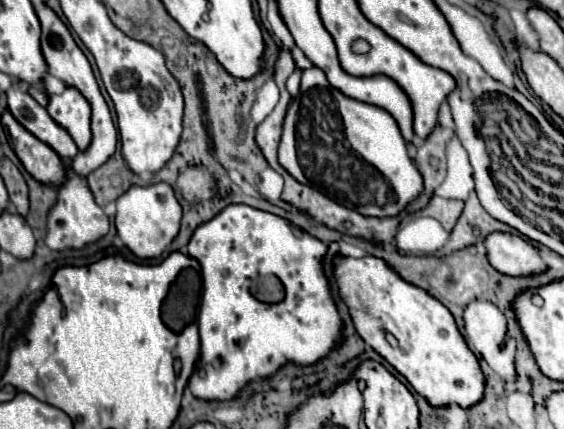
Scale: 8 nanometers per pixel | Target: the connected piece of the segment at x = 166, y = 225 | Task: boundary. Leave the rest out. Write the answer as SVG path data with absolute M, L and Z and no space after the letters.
M153 183L147 187L131 185L121 197L117 207L117 233L123 243L139 257L139 259L153 259L159 257L165 247L177 237L181 221L181 205L175 199L175 193L167 183Z

